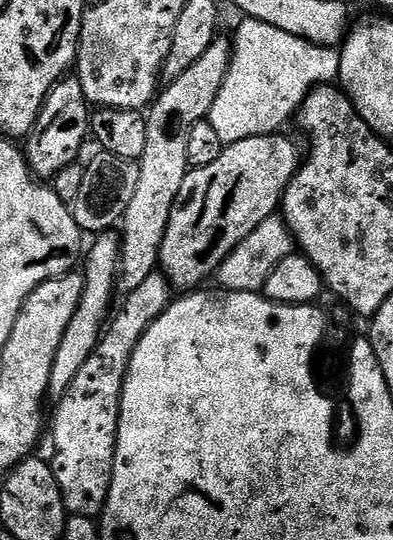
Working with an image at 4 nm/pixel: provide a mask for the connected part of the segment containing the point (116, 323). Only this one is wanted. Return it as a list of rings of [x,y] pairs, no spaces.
[[[158,271],[147,275],[147,279],[135,291],[124,294],[121,310],[112,314],[111,320],[106,324],[104,333],[101,334],[101,342],[95,347],[95,351],[83,363],[79,375],[71,379],[71,387],[56,402],[57,414],[52,414],[51,429],[53,425],[53,457],[51,464],[53,474],[59,483],[59,491],[63,495],[63,503],[66,510],[74,517],[100,518],[103,507],[107,503],[107,491],[111,487],[111,475],[115,463],[115,447],[117,446],[117,428],[119,427],[119,415],[121,414],[121,392],[127,375],[127,367],[131,363],[131,355],[143,339],[147,327],[163,315],[163,311],[171,304],[171,286],[165,274]]]

